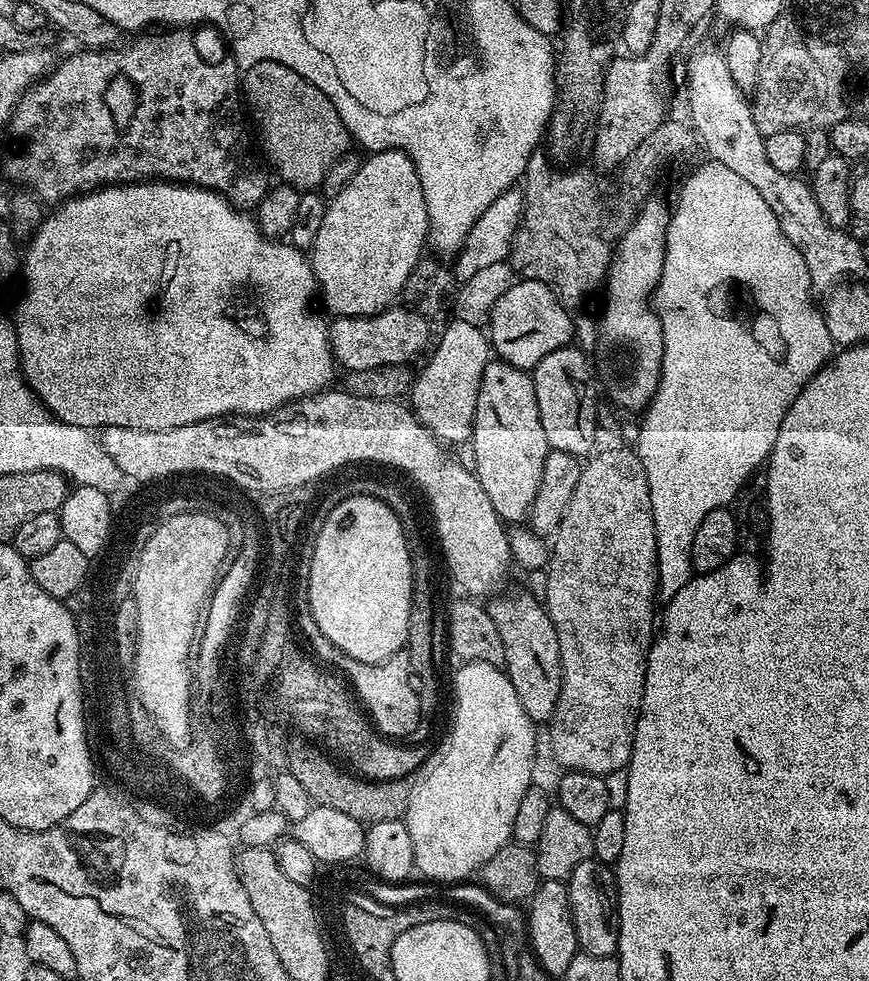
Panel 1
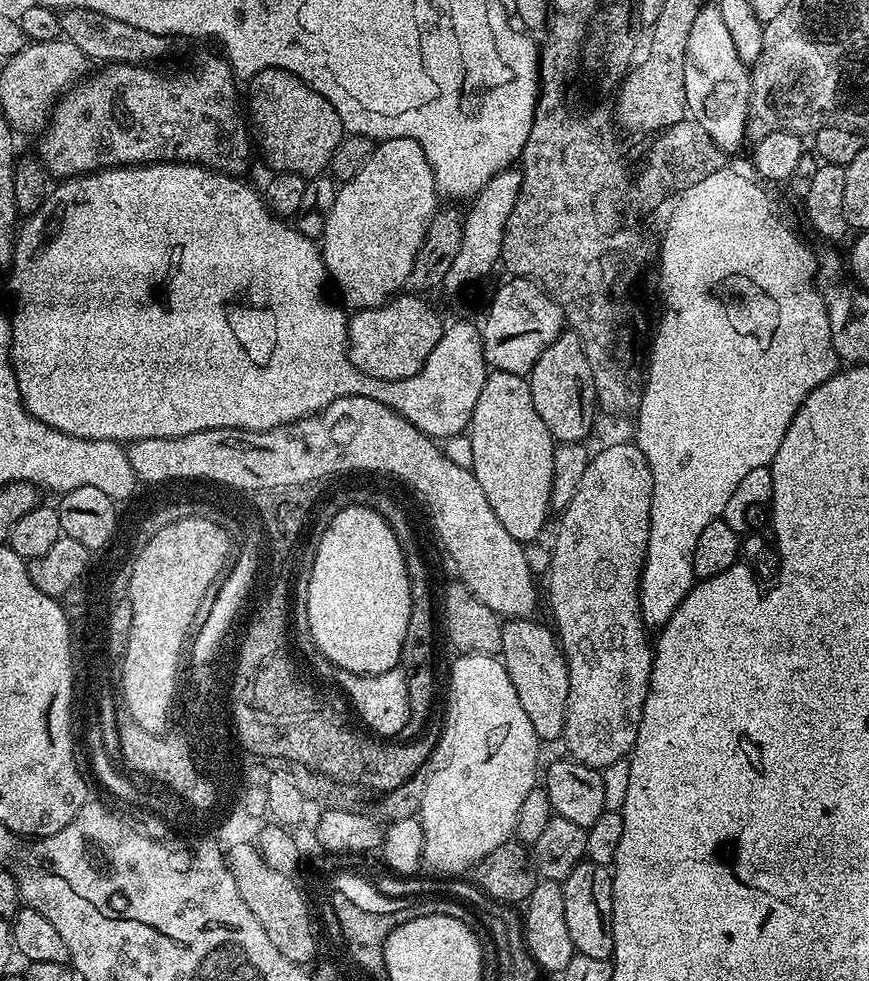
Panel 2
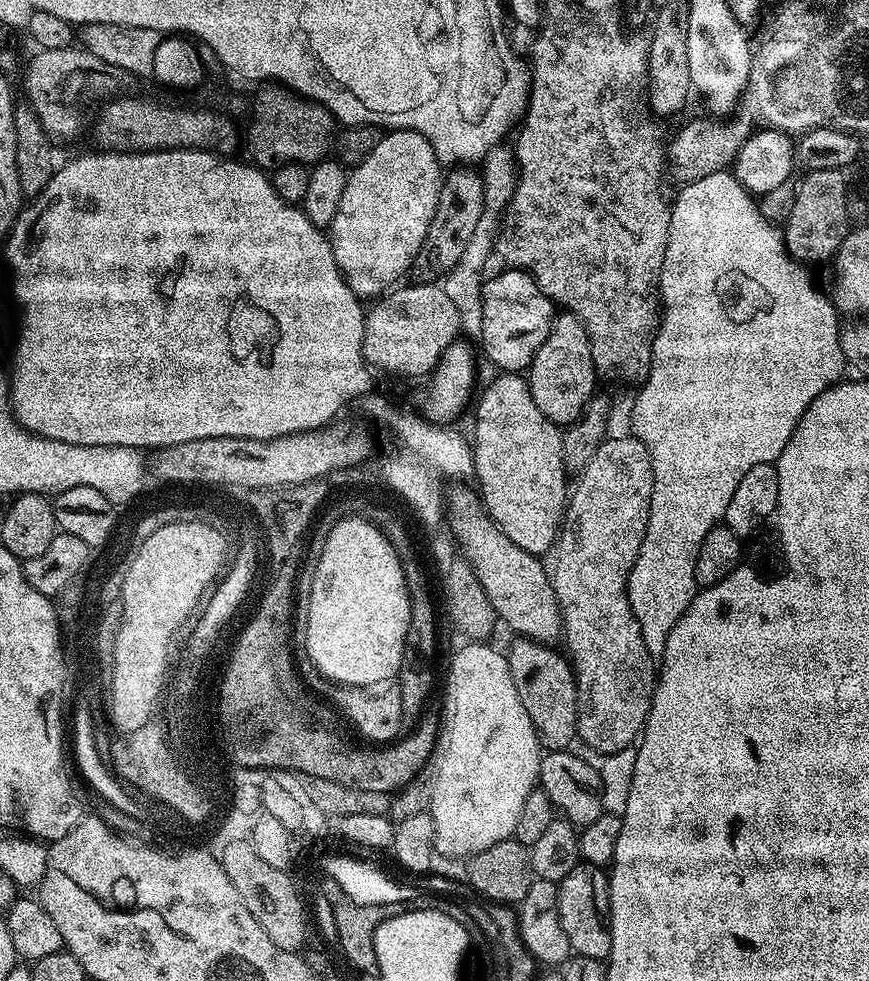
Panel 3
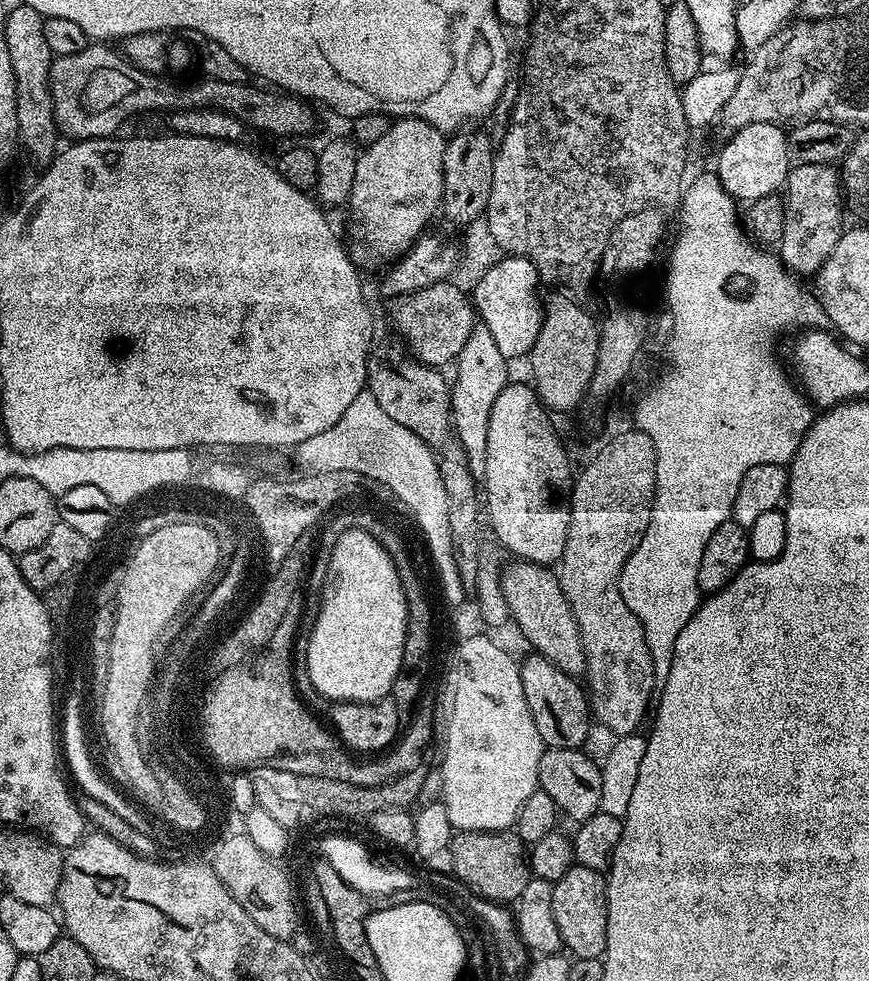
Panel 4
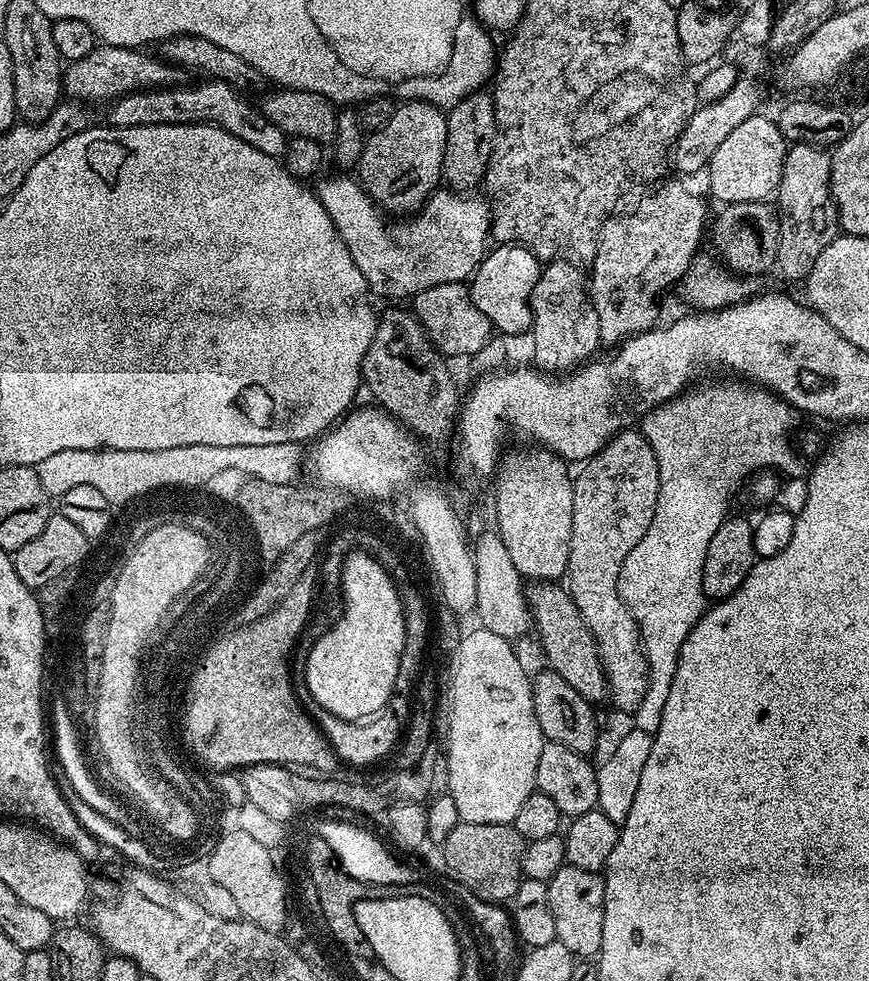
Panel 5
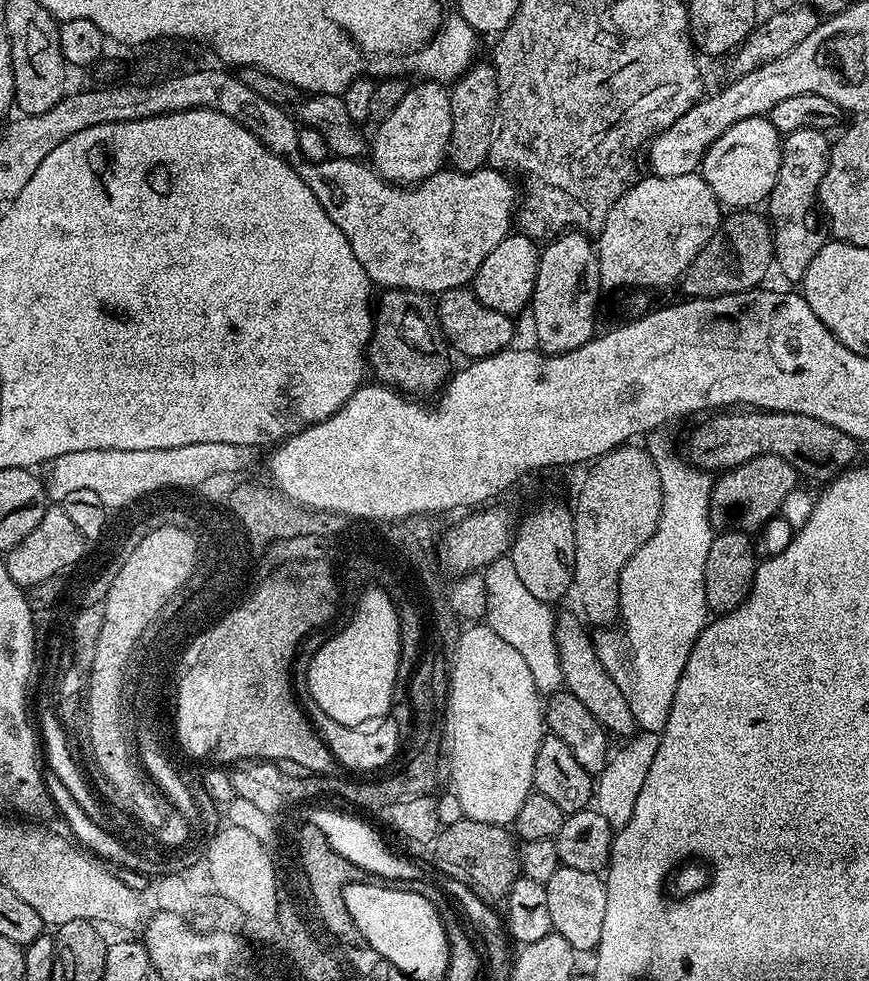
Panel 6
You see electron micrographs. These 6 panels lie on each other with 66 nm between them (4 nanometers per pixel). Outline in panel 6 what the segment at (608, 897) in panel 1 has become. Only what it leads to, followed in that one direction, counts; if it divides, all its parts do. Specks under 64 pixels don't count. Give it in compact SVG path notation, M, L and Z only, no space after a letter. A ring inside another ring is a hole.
M562 866L554 870L554 878L548 880L544 889L552 930L562 938L566 938L566 942L570 942L573 952L595 953L602 938L602 922L606 922L605 881L595 872L570 870Z

